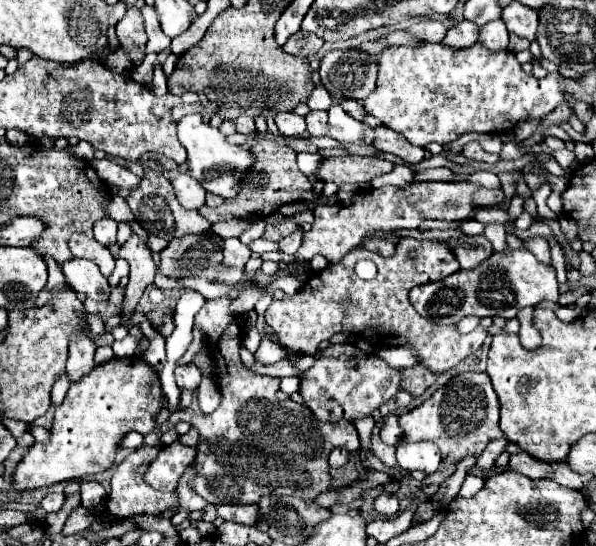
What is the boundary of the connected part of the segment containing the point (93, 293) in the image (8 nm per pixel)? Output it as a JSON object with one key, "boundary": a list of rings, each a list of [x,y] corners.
{"boundary":[[[72,257],[70,261],[66,261],[66,265],[62,265],[62,273],[66,277],[66,283],[74,291],[84,293],[88,299],[94,299],[94,301],[106,301],[108,299],[110,285],[92,261]]]}

